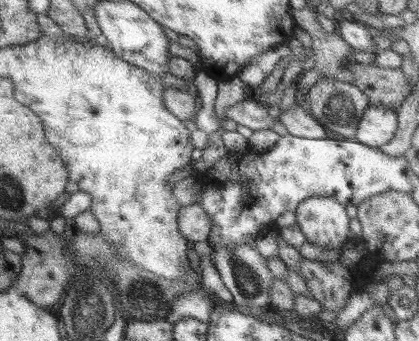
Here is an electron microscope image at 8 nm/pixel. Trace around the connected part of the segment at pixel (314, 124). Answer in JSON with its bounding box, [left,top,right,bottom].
[278,103,327,139]

